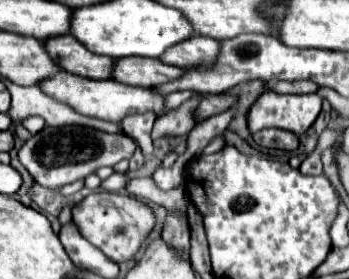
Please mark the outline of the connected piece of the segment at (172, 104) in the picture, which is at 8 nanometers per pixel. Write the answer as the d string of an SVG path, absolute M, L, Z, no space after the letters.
M184 90L184 92L174 92L174 94L168 94L166 96L166 108L164 108L164 114L168 114L168 112L172 112L172 110L176 110L182 102L186 102L190 96L194 96L194 92L188 92L188 90Z

